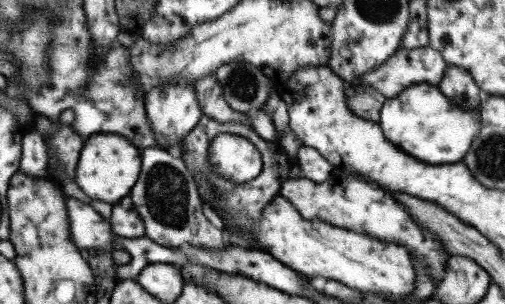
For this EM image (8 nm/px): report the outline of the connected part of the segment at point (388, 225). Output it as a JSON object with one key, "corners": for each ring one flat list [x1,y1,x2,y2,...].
{"corners":[[335,171,328,176,328,179,318,184,303,177,288,179,282,182,278,194,287,198,301,218,322,219,338,228,404,246,412,262,420,261,423,264,424,272,430,276,434,286,442,280,445,270,442,255,449,255,431,232,410,219,410,215,402,209,402,204,398,204,388,191]]}

